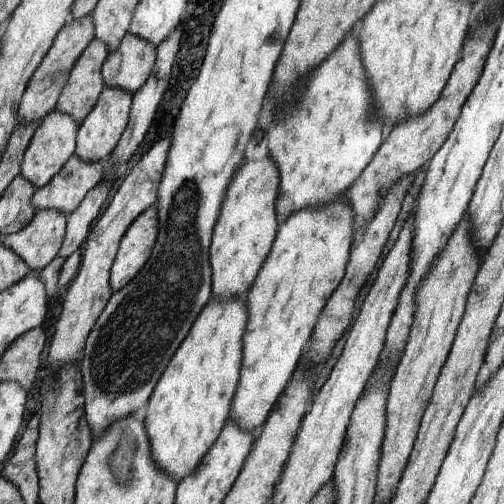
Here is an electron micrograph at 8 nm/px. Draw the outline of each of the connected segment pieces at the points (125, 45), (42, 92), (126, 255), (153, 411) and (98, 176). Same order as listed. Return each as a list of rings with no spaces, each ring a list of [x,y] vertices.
[[[128,31],[114,52],[109,52],[101,66],[106,87],[116,87],[134,94],[151,75],[155,46]]]
[[[91,15],[81,19],[74,19],[60,29],[52,46],[48,49],[42,62],[34,71],[32,78],[28,81],[26,90],[19,102],[17,124],[41,121],[50,111],[55,109],[62,89],[68,82],[70,71],[76,59],[79,58],[80,53],[94,38],[95,32]]]
[[[155,206],[147,208],[126,229],[110,269],[109,283],[113,294],[128,286],[150,258],[158,236],[158,217]]]
[[[238,297],[225,301],[211,299],[196,317],[188,336],[176,349],[142,412],[151,448],[151,459],[175,483],[179,483],[196,470],[229,420],[232,397],[240,378],[242,337],[245,334],[247,320],[247,306],[242,305]]]
[[[74,153],[47,185],[35,189],[32,204],[38,211],[56,209],[68,216],[103,179],[107,162],[107,157],[86,162]]]

